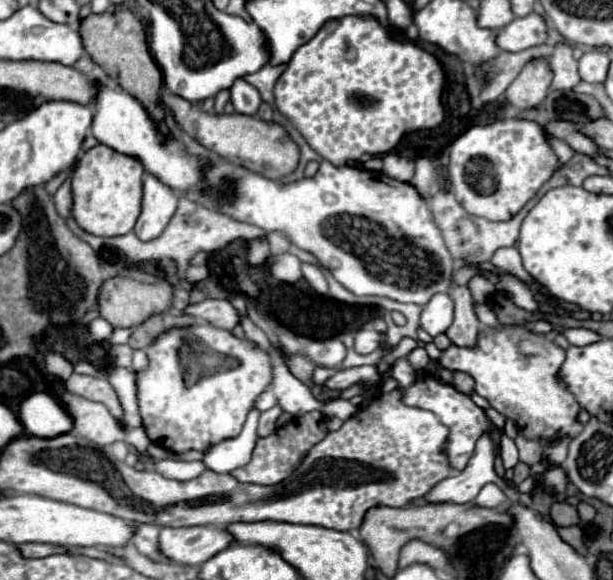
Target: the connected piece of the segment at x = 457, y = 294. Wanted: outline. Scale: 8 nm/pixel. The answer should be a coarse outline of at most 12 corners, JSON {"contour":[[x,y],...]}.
{"contour":[[456,286],[454,322],[444,334],[454,346],[476,346],[482,324],[470,290]]}

